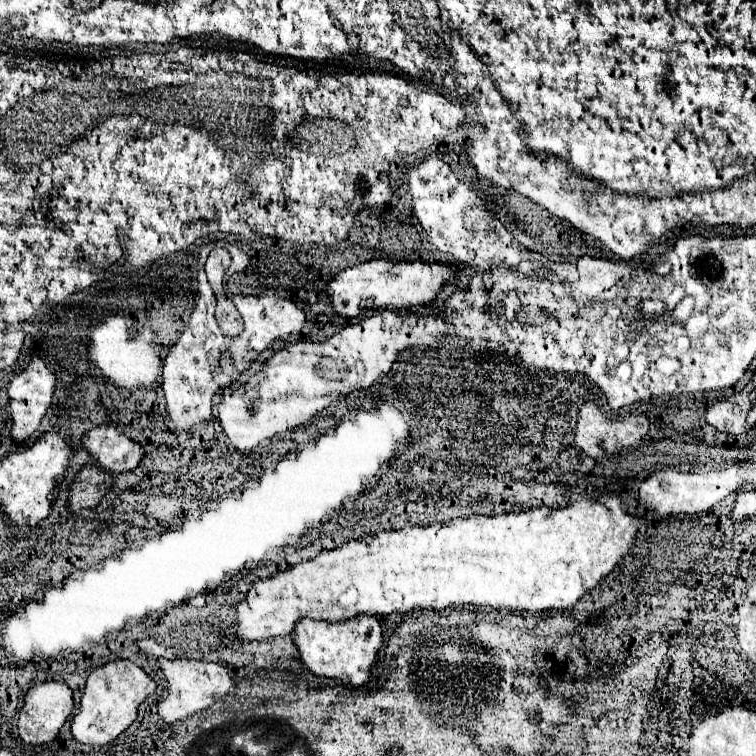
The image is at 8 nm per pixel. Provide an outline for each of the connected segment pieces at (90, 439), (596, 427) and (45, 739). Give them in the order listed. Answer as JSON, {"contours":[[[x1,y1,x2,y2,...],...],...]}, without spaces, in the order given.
{"contours":[[[97,426,81,436,83,448,91,454,91,462,109,474,121,474,137,468,145,450,123,436,113,426]],[[587,404,587,410,577,418,575,444,577,448,591,456,601,458,619,448,633,446,649,430,649,420,639,416,627,416,621,420,609,420,597,404]],[[41,682,29,688,19,712,19,736,27,744,49,744,57,738,61,726,73,710,73,692,63,682]]]}

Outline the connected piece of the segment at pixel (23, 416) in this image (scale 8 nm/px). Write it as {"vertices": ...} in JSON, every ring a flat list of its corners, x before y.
{"vertices":[[35,356,33,362,27,366,27,370,23,370,19,376,15,376,9,386,7,386,7,394,9,394,9,414,13,420,11,426,11,440,21,446,25,440,31,438,31,434,37,430,41,418,45,416,45,412,51,406,51,396,55,390,55,374,45,366,45,362]]}

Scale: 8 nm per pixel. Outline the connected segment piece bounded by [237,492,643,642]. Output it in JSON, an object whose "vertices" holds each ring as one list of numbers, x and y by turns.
{"vertices":[[609,493,593,498,596,500,579,500,575,506,561,508,561,510,551,510,551,508,535,508,519,514,507,514,507,516,469,516,469,518,457,518,453,522,443,522,443,524,431,524,427,528,421,526,405,526,399,532,381,532,375,536,365,536,361,540,351,540,343,544,341,548,335,550,323,550,315,560,301,562,293,566,291,570,277,572,271,578,259,580,257,584,251,586,247,598,239,602,237,606,237,636,245,642,253,640,265,640,265,638,275,638,275,636,289,636,293,634,293,626,301,618,313,618,313,620,327,620,327,622,343,622,359,614,373,614,373,616,387,616,387,614,401,614,401,612,443,612,443,608,467,608,467,604,475,604,475,608,511,608,511,612,527,610,527,612,571,612,575,604,587,600,595,588,617,568,617,564,631,554,631,548,635,544,635,536,643,520,639,516,631,516,625,506,623,498,619,494]]}

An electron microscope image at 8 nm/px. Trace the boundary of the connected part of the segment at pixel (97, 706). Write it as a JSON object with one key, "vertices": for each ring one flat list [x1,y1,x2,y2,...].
{"vertices":[[115,660,101,668,95,668,87,678,87,686,81,698,81,710,71,724,75,740,89,746,105,746,113,742,133,724,139,704,147,700,155,692,155,688,157,684,151,680,151,676,129,660]]}

